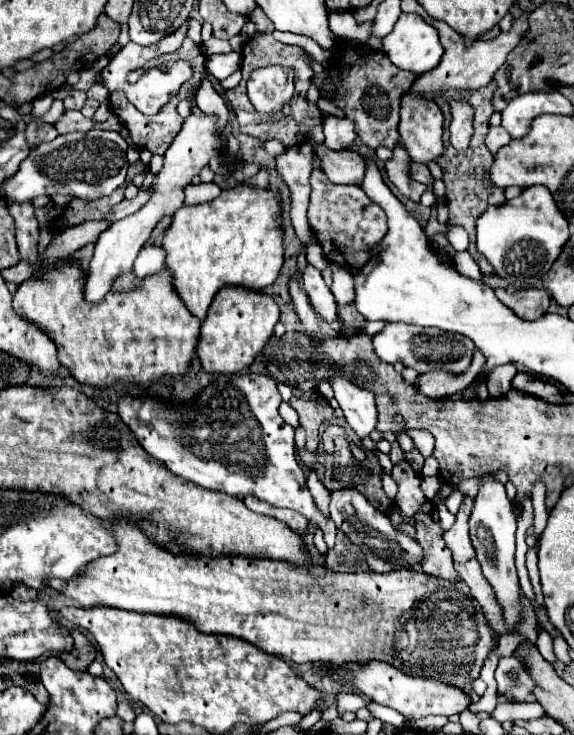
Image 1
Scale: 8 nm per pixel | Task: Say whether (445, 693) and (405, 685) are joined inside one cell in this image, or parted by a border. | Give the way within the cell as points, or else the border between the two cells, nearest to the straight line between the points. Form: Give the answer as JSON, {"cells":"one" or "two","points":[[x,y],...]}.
{"cells":"one","points":[[426,695]]}

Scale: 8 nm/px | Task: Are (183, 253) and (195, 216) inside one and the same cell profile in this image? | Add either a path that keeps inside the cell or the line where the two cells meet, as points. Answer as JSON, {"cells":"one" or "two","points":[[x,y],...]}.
{"cells":"one","points":[[189,235]]}

